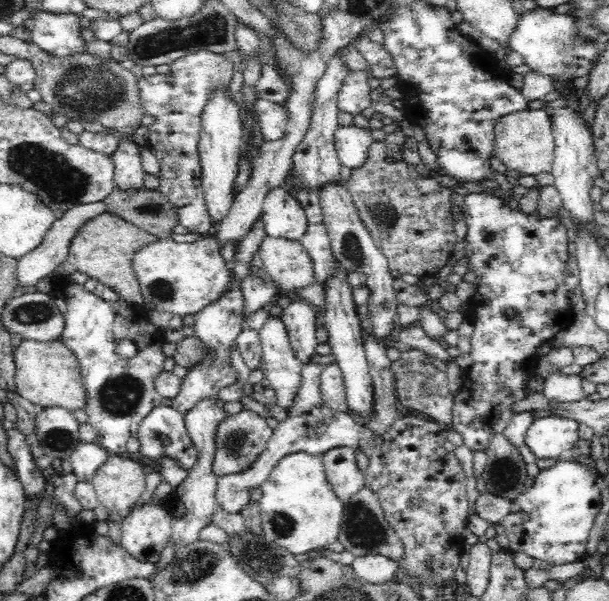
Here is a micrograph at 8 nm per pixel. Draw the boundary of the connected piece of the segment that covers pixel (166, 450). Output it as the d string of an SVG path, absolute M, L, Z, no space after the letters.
M171 405L154 407L139 425L138 451L153 462L169 456L189 470L197 460L197 452L186 429L185 415Z

